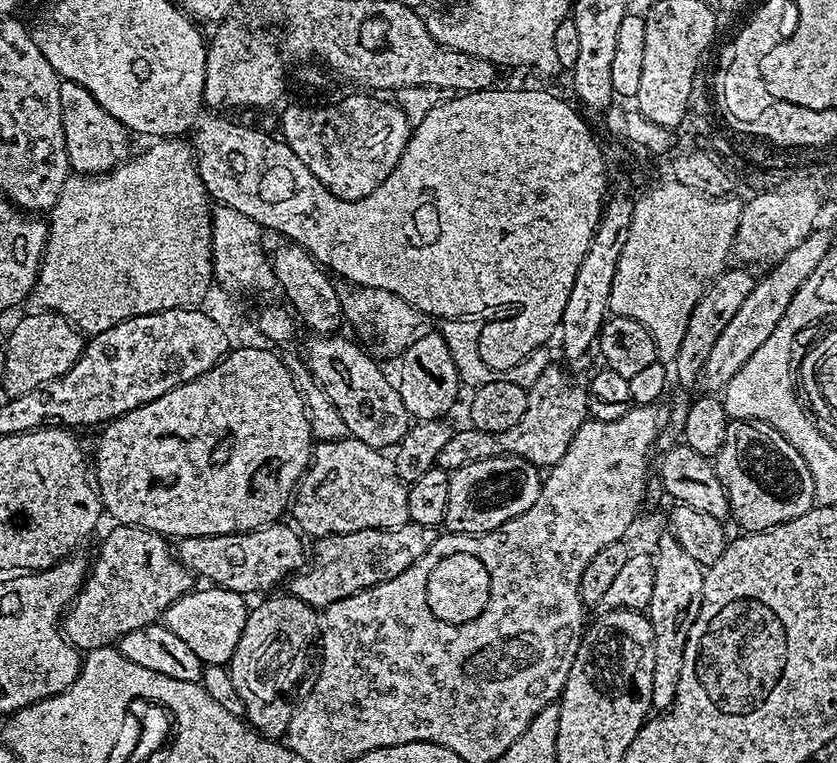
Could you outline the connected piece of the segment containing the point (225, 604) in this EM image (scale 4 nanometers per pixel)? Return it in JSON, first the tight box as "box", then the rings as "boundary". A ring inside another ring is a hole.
{"box":[175,587,248,666],"boundary":[[[208,587],[210,588],[185,593],[175,601],[177,613],[183,614],[178,624],[178,632],[190,650],[205,664],[228,666],[235,661],[240,649],[242,630],[246,626],[248,614],[246,603],[244,604],[245,597],[228,588]],[[184,612],[188,613],[184,616]]]}

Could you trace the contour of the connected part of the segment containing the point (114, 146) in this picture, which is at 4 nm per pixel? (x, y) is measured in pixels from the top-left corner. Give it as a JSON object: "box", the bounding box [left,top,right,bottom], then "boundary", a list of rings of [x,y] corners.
{"box":[60,78,128,173],"boundary":[[[73,78],[60,81],[60,101],[62,102],[62,126],[68,166],[73,173],[111,173],[125,159],[128,144],[124,141],[122,125],[116,117],[107,112],[94,98],[94,94]]]}

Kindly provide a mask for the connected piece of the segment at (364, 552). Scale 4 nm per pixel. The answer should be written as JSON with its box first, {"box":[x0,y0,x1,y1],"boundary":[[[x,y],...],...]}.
{"box":[287,522,426,609],"boundary":[[[411,522],[397,528],[371,528],[354,530],[341,536],[325,536],[319,541],[320,553],[316,556],[316,568],[309,572],[297,571],[287,581],[287,591],[313,609],[325,608],[343,596],[360,592],[363,588],[373,588],[375,584],[394,578],[410,567],[408,556],[416,552],[417,542],[425,539],[425,536],[426,529],[421,524]]]}

